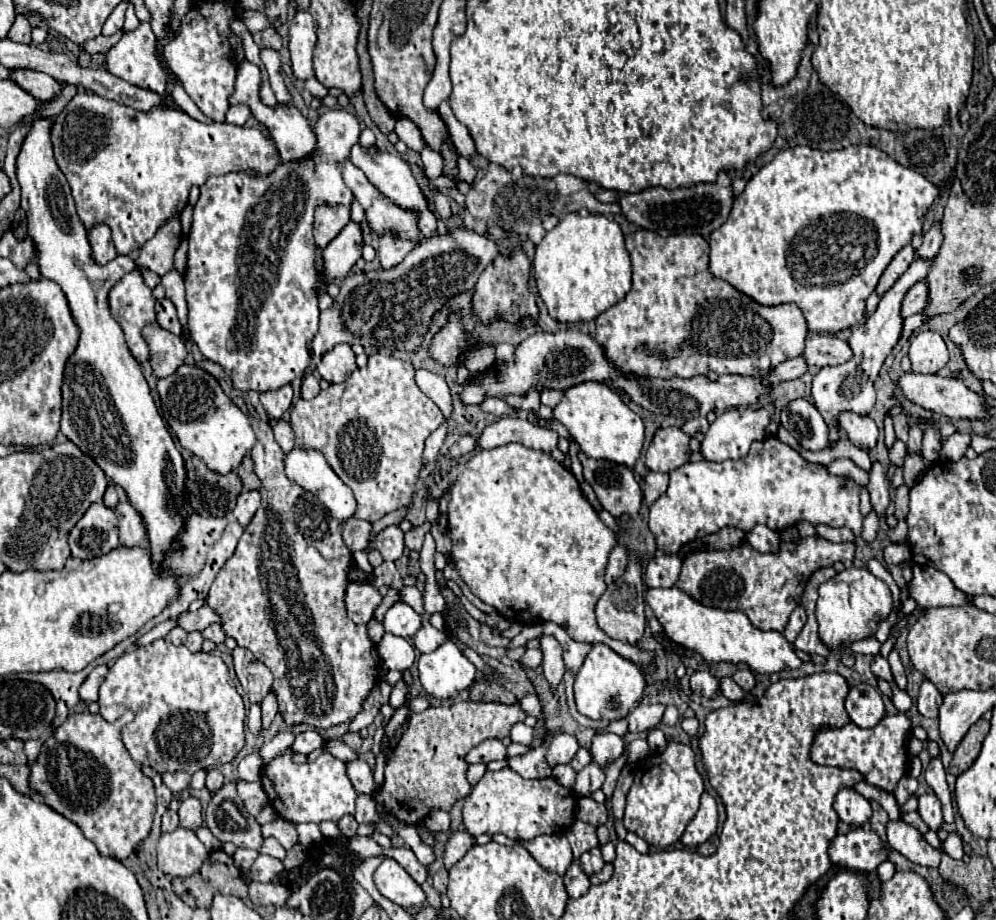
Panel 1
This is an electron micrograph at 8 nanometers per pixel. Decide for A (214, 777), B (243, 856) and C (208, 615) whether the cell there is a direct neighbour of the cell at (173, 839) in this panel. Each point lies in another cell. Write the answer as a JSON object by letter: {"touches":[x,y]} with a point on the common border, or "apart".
{"A":"apart","B":"apart","C":"apart"}

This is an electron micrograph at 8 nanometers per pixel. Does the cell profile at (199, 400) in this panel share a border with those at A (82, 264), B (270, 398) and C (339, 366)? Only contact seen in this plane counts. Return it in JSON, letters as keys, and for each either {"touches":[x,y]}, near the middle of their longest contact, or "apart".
{"A":{"touches":[166,424]},"B":"apart","C":"apart"}

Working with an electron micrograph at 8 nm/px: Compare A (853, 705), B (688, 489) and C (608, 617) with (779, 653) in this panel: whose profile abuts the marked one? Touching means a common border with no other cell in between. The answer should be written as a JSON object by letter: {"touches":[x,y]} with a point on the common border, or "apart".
{"A":"apart","B":{"touches":[660,587]},"C":{"touches":[644,599]}}

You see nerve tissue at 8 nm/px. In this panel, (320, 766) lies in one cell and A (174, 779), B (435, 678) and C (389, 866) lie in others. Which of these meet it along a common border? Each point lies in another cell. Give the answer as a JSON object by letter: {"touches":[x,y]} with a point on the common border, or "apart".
{"A":"apart","B":"apart","C":"apart"}

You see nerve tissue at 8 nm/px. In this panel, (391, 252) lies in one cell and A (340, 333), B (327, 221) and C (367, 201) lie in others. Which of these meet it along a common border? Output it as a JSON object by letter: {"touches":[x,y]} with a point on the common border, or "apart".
{"A":{"touches":[401,260]},"B":"apart","C":{"touches":[398,234]}}

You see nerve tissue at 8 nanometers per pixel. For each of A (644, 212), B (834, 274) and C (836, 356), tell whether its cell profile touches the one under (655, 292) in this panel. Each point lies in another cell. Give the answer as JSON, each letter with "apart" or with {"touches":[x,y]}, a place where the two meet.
{"A":{"touches":[675,234]},"B":{"touches":[752,297]},"C":{"touches":[804,343]}}

